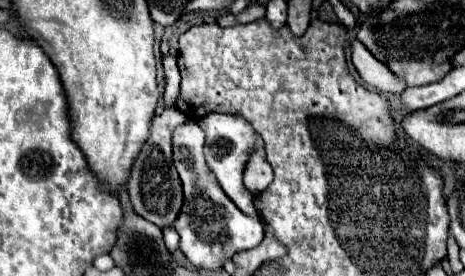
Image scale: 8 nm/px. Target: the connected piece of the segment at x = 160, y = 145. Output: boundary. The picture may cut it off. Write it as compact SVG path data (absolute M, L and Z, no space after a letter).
M166 108L163 114L153 118L151 134L135 158L131 178L127 182L135 212L159 228L171 228L183 206L183 186L171 158L171 132L175 126L184 124L186 119L187 116L176 108Z

